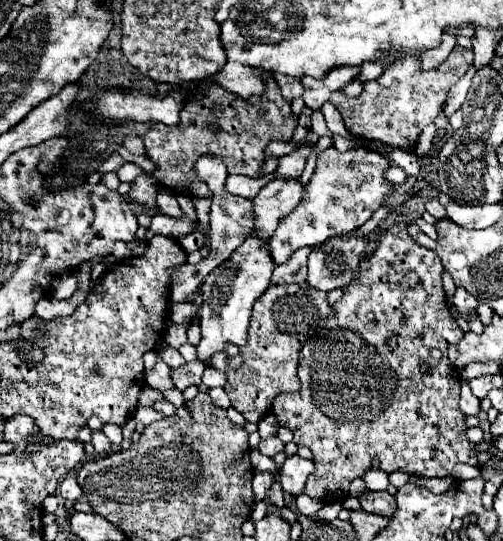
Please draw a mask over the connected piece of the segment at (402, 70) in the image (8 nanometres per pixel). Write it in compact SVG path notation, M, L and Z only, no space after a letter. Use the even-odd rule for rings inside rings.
M453 47L449 57L431 71L419 69L419 57L407 55L397 63L389 65L385 73L363 85L361 97L343 97L341 91L331 93L329 103L337 107L343 115L345 127L351 135L363 137L369 141L379 141L389 147L413 149L421 131L435 121L435 117L443 111L443 103L447 99L449 89L467 73L473 65L473 51L463 47Z

